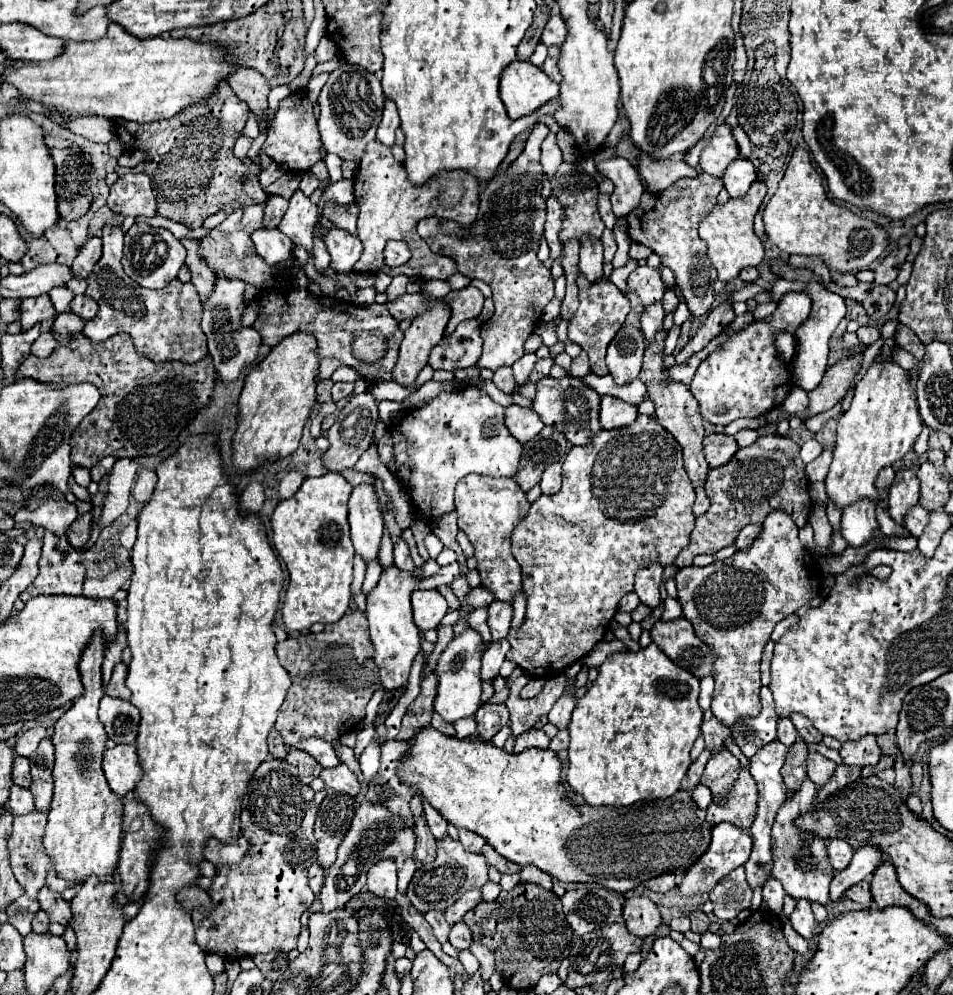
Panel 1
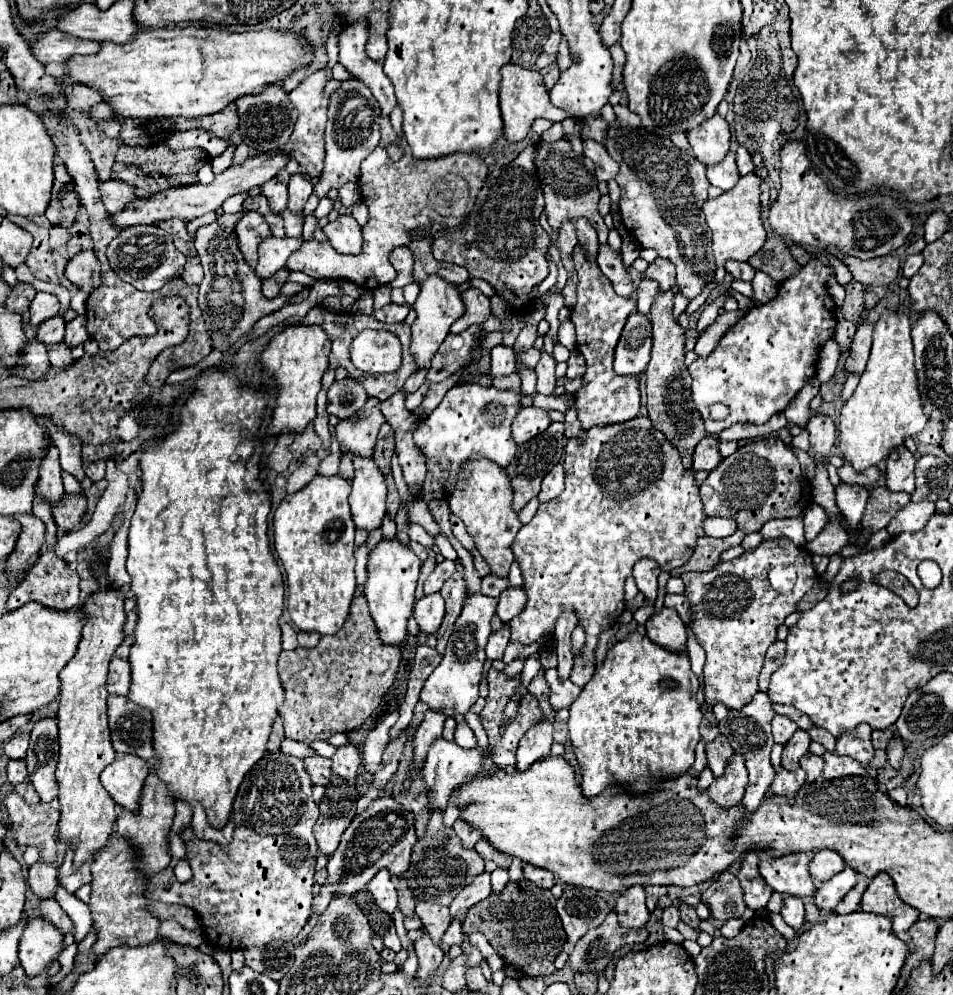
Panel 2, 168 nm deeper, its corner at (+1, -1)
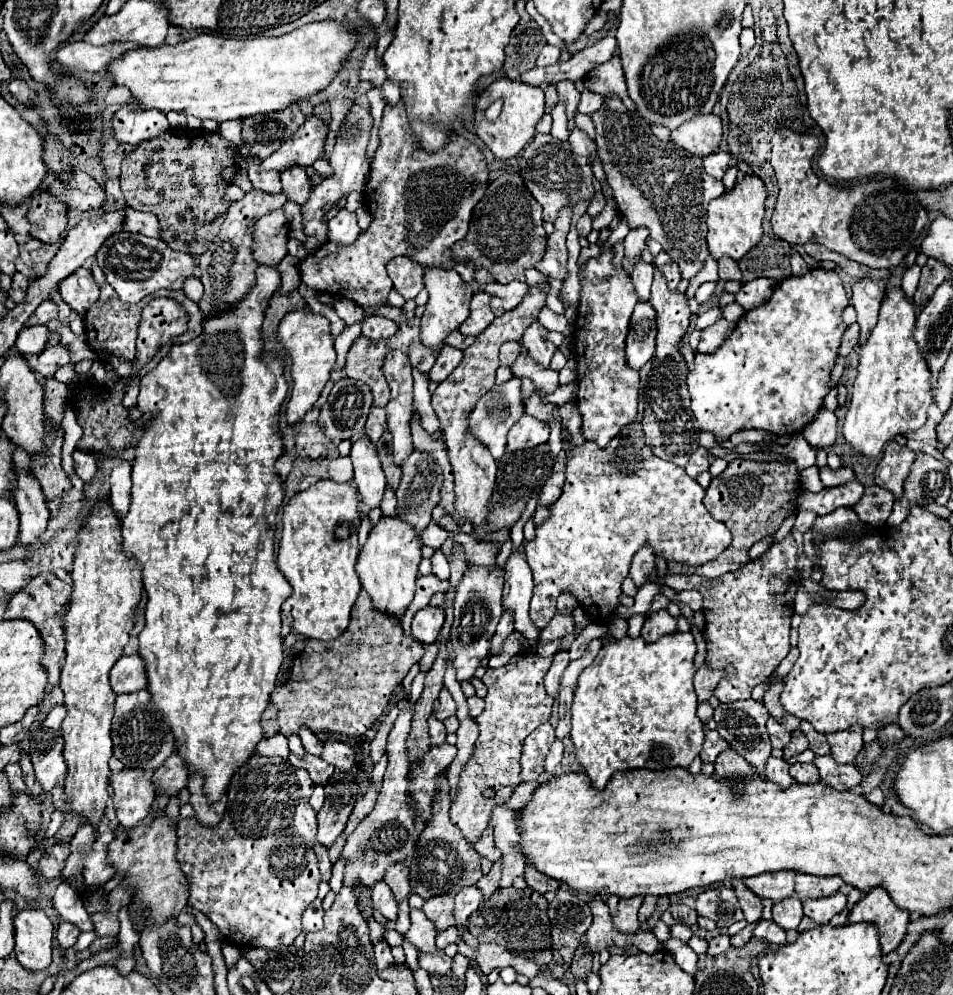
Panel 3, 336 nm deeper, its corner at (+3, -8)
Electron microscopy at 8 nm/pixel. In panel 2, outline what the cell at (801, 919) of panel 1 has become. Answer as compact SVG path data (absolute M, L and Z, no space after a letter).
M786 896L782 902L784 902L784 904L782 904L782 910L780 910L782 918L784 918L794 930L802 928L802 924L804 924L804 904L802 904L802 900L796 898L796 896Z

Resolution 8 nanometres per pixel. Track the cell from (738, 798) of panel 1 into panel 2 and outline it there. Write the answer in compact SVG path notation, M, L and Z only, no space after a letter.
M734 754L732 760L728 762L728 768L724 770L724 774L712 782L708 792L710 792L710 798L718 806L732 808L732 806L740 804L746 786L748 786L748 772L744 766L744 756Z

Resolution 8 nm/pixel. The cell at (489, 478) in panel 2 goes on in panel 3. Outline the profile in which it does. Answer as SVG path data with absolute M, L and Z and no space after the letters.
M542 283L530 287L528 295L522 299L520 305L516 305L514 309L506 311L502 317L496 317L490 327L486 327L474 341L474 345L470 345L464 351L464 359L462 363L438 385L438 389L432 393L432 407L440 419L444 437L446 437L446 447L448 447L448 457L450 457L450 465L452 465L452 473L454 473L454 493L456 493L456 503L454 509L460 517L468 519L472 523L474 533L478 533L478 537L482 541L490 541L494 545L502 545L510 539L510 529L504 527L500 531L494 533L486 533L486 521L488 521L488 503L496 485L496 461L492 459L490 451L486 451L486 447L482 447L482 443L478 443L474 439L474 435L470 435L466 431L466 415L470 413L470 407L474 407L474 403L486 393L490 391L490 387L494 387L494 375L498 369L498 349L504 341L520 341L526 327L536 321L540 309L546 303L546 295L542 293Z

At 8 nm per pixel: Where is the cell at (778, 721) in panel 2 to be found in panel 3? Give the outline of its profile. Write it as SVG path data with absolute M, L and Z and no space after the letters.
M772 717L768 719L766 727L768 727L768 735L770 735L770 741L772 741L772 747L784 749L788 745L788 741L790 741L790 733L782 725L778 725L778 721L772 719Z

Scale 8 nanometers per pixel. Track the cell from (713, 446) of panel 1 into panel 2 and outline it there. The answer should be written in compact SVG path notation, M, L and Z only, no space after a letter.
M706 436L698 442L692 458L692 468L694 470L712 471L722 460L718 449L718 439Z

